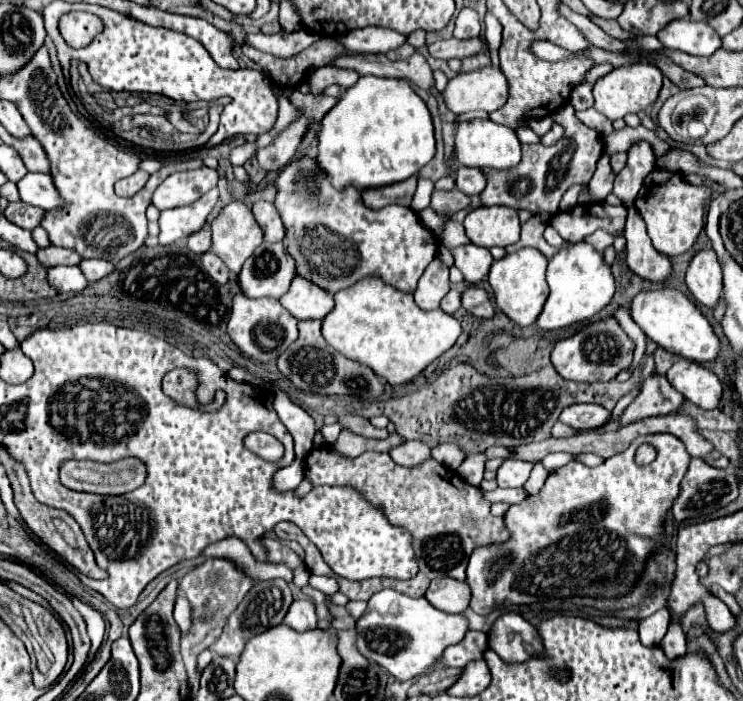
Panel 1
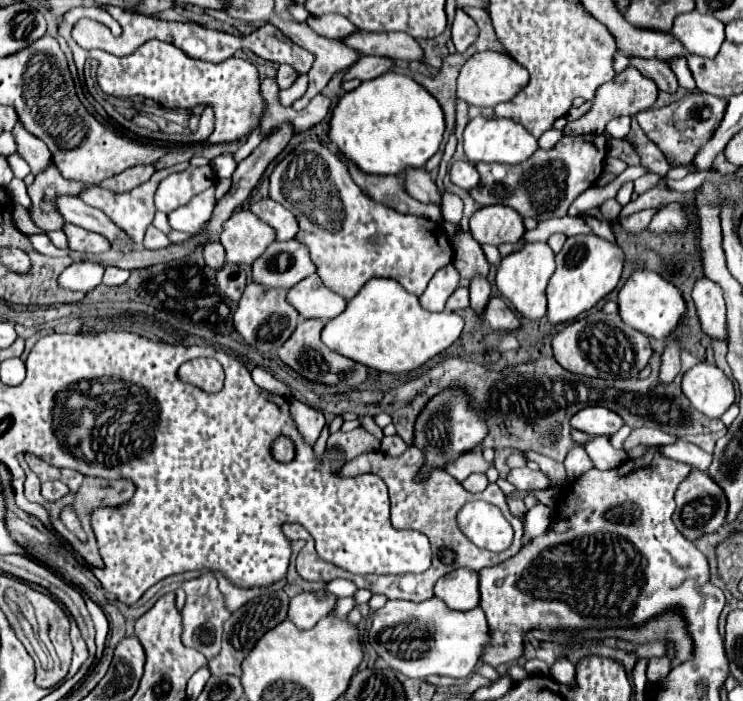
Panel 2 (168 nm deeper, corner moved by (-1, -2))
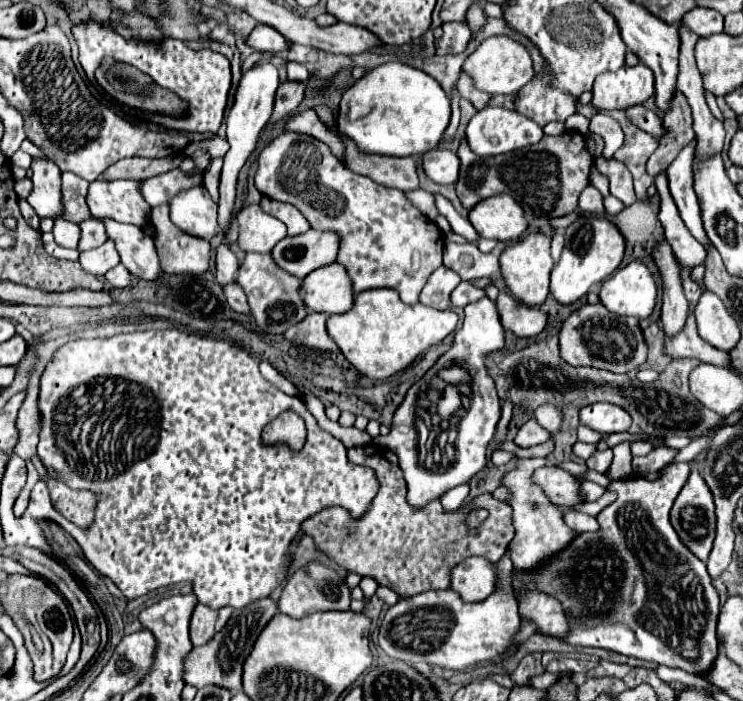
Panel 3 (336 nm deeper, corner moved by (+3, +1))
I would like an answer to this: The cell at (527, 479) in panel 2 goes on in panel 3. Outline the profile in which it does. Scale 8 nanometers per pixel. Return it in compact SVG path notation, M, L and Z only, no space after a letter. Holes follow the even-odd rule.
M544 466L536 472L536 484L540 484L540 488L544 488L544 492L550 496L550 500L558 506L576 506L586 502L580 490L580 480L574 478L570 472L566 472L564 468L552 468L552 466Z

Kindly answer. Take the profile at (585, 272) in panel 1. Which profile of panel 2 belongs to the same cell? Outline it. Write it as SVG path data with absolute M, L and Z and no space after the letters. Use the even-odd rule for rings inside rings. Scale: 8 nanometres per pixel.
M596 235L568 237L562 251L556 255L556 271L548 283L548 321L550 325L574 321L602 301L616 285L622 273L624 255L618 245L612 245Z

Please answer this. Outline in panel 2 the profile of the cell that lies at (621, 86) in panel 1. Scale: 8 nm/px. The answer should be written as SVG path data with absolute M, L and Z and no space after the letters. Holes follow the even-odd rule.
M628 67L624 69L622 73L618 73L612 81L604 83L598 87L596 91L596 99L594 99L594 105L592 109L582 115L578 121L570 121L566 127L564 127L564 135L580 135L580 133L602 133L608 125L608 121L620 117L620 115L636 115L640 111L646 111L650 109L654 103L656 103L656 97L658 97L658 87L656 83L652 83L652 79L644 77L638 69L634 67Z

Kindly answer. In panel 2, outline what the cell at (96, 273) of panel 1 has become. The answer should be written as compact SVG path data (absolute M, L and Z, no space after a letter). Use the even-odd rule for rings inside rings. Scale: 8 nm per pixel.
M108 267L108 269L104 271L102 283L104 283L104 285L112 285L112 287L116 287L116 285L126 283L128 277L130 277L130 271L120 269L120 267Z

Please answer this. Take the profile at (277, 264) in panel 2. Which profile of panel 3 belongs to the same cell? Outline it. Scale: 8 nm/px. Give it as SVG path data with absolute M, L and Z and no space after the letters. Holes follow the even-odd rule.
M308 230L306 234L284 238L272 250L272 256L280 268L296 272L296 276L308 276L312 270L336 262L340 248L340 236L332 230Z

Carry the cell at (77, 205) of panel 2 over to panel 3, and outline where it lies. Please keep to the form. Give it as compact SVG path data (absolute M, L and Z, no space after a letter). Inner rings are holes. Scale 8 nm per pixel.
M102 220L102 224L108 230L108 238L116 242L122 264L130 270L130 274L156 282L162 274L162 266L154 240L142 228L132 224L120 224L114 220Z

